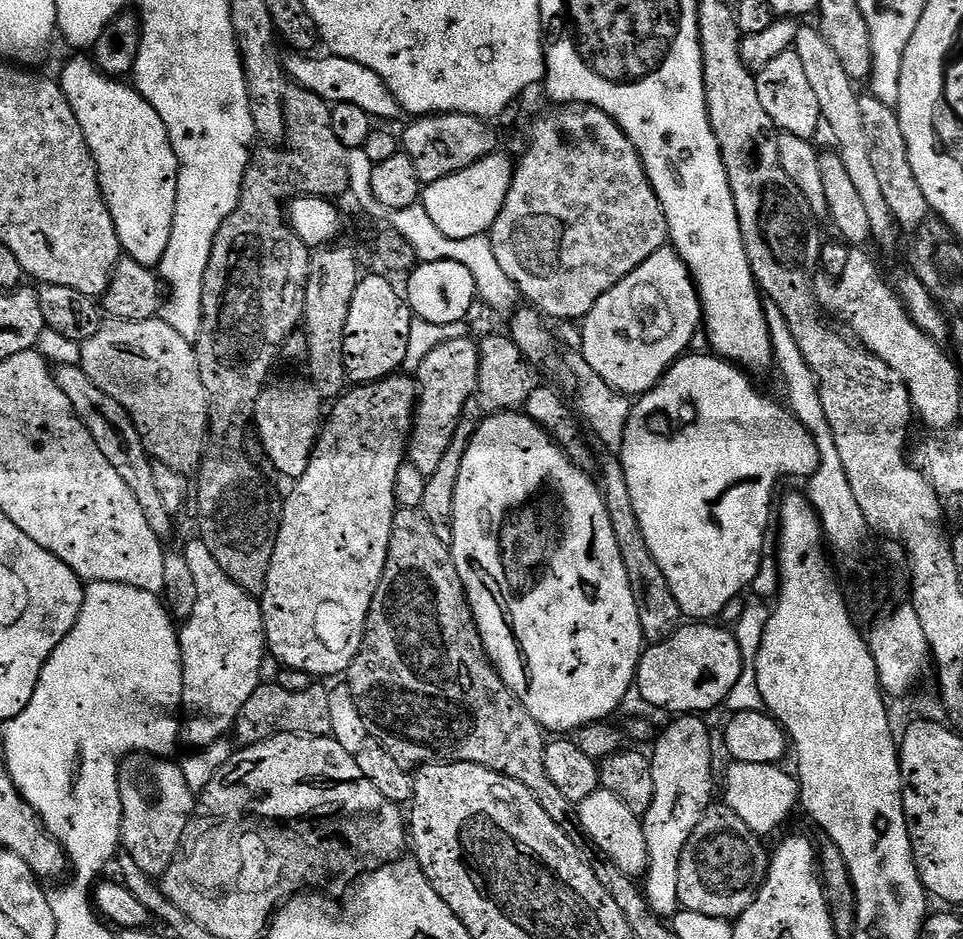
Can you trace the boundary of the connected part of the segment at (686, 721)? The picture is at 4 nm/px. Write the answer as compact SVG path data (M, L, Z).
M699 715L680 716L673 720L676 721L661 736L659 733L651 745L653 746L650 759L654 774L654 802L642 818L648 851L648 871L642 877L642 891L653 912L661 918L675 916L680 908L678 862L682 862L682 850L686 850L686 842L690 842L690 834L694 834L694 826L702 822L702 818L714 804L712 800L712 736L708 733L707 726L700 721L703 719Z

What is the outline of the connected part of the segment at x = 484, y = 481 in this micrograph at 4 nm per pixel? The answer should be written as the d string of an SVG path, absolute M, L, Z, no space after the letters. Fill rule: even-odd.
M517 410L515 412L488 414L481 419L478 430L466 450L466 458L462 458L462 470L458 470L458 490L454 490L454 518L452 519L452 542L450 545L452 561L458 570L458 578L462 578L462 586L472 607L472 613L476 619L476 625L480 631L484 648L492 660L492 665L495 666L496 671L500 673L500 677L506 682L506 686L522 702L522 706L526 706L526 710L530 710L530 718L534 718L534 722L538 722L540 727L548 734L571 734L587 724L598 724L612 718L612 715L623 706L624 699L628 696L628 691L630 693L633 691L636 683L636 671L640 665L640 655L643 654L646 647L646 641L642 634L642 622L638 622L638 606L634 602L634 590L630 590L630 578L626 574L626 566L622 562L622 554L618 550L618 538L614 538L614 526L610 526L610 514L606 510L604 493L601 485L597 481L595 484L590 477L592 476L587 471L579 468L567 456L566 452L554 441L548 432L541 429L523 411Z

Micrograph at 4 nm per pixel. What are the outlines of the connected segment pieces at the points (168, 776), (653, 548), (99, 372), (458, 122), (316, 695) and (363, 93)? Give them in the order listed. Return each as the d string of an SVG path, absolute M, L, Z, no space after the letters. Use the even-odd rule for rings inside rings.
M133 754L125 756L120 761L120 801L122 802L122 830L120 831L120 838L122 841L123 851L130 854L130 858L134 858L135 864L142 869L147 876L159 878L164 875L164 871L170 866L172 857L175 856L176 851L180 848L180 839L184 837L184 831L188 825L189 820L194 815L194 794L190 790L190 786L186 786L186 778L184 777L184 769L179 763L175 764L175 759L165 758L162 756L149 756L147 754Z
M685 354L665 372L660 383L645 392L633 403L632 413L624 431L624 441L618 453L620 465L626 474L626 486L630 486L630 498L634 502L634 514L638 514L638 526L642 526L642 538L646 538L646 546L650 554L654 554L654 562L662 566L662 574L666 574L666 582L678 602L681 613L696 622L708 622L719 617L720 611L735 596L751 589L754 574L758 574L764 552L764 535L768 532L768 519L774 516L774 500L776 483L783 476L804 476L810 478L818 470L820 455L818 446L814 446L814 438L796 421L795 416L783 403L775 404L768 396L763 396L751 384L749 373L737 365L720 359L715 354L708 356L692 356Z
M162 318L130 322L118 320L105 323L94 338L79 345L78 366L102 394L110 394L118 406L128 412L134 422L149 456L157 464L170 466L181 474L195 473L204 458L204 445L208 442L208 391L202 386L193 341L182 338Z
M457 112L429 114L411 121L413 124L402 132L402 152L414 164L421 185L427 186L446 178L458 170L474 166L483 156L493 151L492 136L483 119L478 116L459 116Z
M275 682L261 683L259 688L250 694L250 699L242 710L238 710L238 718L234 725L234 737L237 745L247 746L269 740L271 736L294 734L295 736L331 736L329 689L313 686L306 690L282 690Z
M292 54L289 57L286 60L287 75L299 87L318 94L318 98L322 98L325 104L359 106L361 110L366 110L366 114L376 122L396 120L402 116L400 104L390 94L390 90L382 82L382 78L378 74L374 74L372 70L366 70L361 64L331 54L325 55L325 60L312 60L316 58L308 54Z

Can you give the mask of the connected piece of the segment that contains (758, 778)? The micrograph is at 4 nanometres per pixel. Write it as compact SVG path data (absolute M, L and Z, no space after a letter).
M735 761L729 765L724 776L723 803L734 810L734 814L738 814L752 832L765 834L778 831L800 804L799 779L791 771L783 772L779 763L758 765L756 762Z

